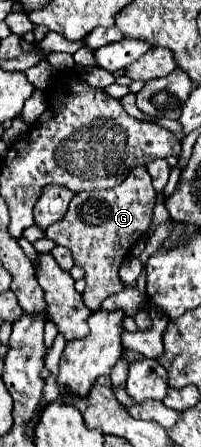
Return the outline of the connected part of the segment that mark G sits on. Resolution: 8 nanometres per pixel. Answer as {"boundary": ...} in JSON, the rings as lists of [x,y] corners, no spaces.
{"boundary":[[[135,167],[129,177],[113,189],[105,191],[83,191],[77,193],[65,217],[45,229],[47,237],[57,245],[71,249],[75,265],[85,269],[85,293],[83,303],[97,311],[101,301],[113,293],[119,293],[123,287],[117,271],[125,257],[129,257],[131,245],[151,227],[153,207],[157,203],[157,191],[151,185],[151,175],[145,167]]]}

